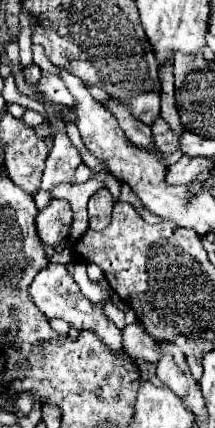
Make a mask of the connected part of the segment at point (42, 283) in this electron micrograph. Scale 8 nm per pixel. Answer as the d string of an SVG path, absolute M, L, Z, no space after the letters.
M49 264L47 268L43 268L31 282L29 286L29 296L33 298L35 306L47 316L47 318L61 318L69 324L73 324L77 330L93 330L97 332L97 336L111 348L115 350L117 354L123 354L121 350L121 330L109 322L105 316L103 316L103 310L97 308L95 304L91 304L81 292L79 292L79 286L77 282L67 274L65 266L63 264Z

